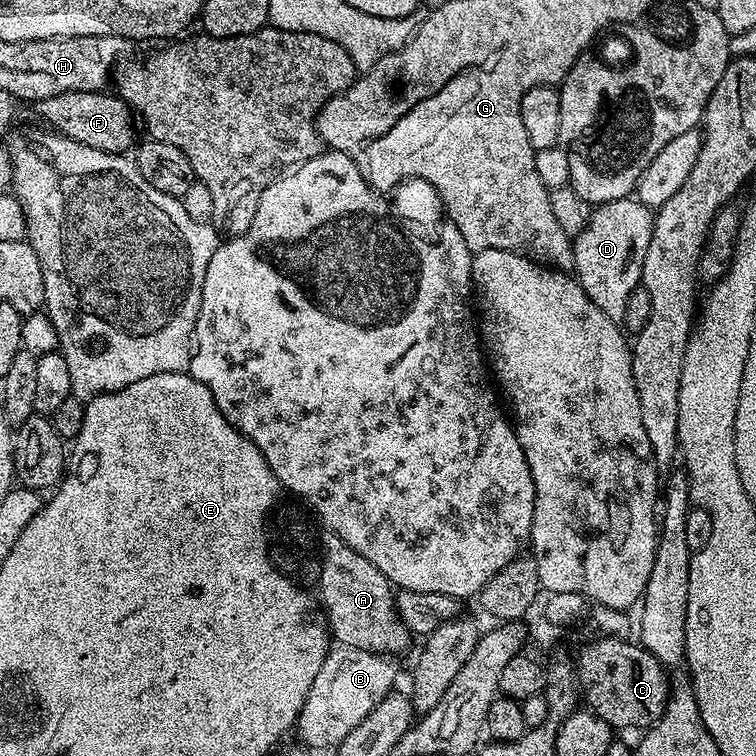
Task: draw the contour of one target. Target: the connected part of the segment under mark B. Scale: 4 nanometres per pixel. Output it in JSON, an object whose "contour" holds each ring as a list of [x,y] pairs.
{"contour":[[[350,646],[329,647],[318,674],[314,674],[314,686],[310,686],[310,694],[306,694],[306,702],[294,725],[295,731],[300,731],[299,743],[312,750],[328,748],[331,744],[332,747],[339,746],[342,738],[346,738],[346,734],[350,734],[350,730],[354,730],[354,726],[358,726],[358,722],[362,722],[362,718],[366,718],[366,714],[370,714],[370,710],[374,710],[374,706],[378,706],[378,702],[382,702],[382,698],[386,698],[386,694],[397,687],[396,663],[393,657],[380,656],[377,652]]]}

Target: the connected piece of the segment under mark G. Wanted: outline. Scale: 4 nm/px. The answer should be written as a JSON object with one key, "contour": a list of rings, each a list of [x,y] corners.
{"contour":[[[424,20],[417,28],[415,36],[403,48],[399,48],[394,54],[386,54],[386,58],[379,60],[370,71],[353,80],[345,92],[340,92],[325,102],[324,108],[316,116],[316,129],[321,141],[331,151],[346,154],[360,169],[369,170],[368,168],[374,167],[375,164],[385,164],[388,173],[385,174],[384,180],[380,176],[371,177],[370,180],[372,187],[377,190],[383,189],[383,184],[388,190],[395,189],[401,181],[410,178],[430,182],[441,196],[447,219],[452,219],[451,227],[462,234],[462,242],[466,242],[473,254],[497,248],[525,256],[536,264],[543,264],[546,268],[555,268],[558,272],[568,274],[573,271],[573,237],[568,236],[562,226],[558,226],[554,213],[550,211],[549,189],[542,186],[542,180],[534,170],[536,149],[530,146],[529,136],[524,136],[526,129],[522,122],[522,94],[530,90],[528,76],[532,76],[532,72],[536,72],[536,60],[528,60],[528,40],[524,40],[524,32],[492,32],[492,24],[427,24]]]}

